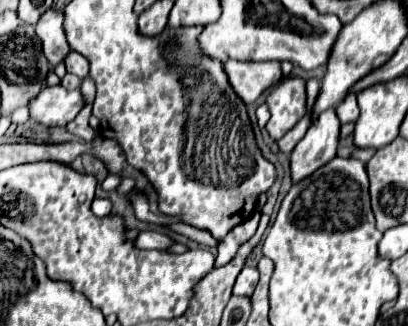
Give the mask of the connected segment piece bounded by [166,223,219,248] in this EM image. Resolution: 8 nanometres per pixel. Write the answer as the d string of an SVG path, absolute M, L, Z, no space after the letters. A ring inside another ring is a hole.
M174 223L166 225L166 227L196 242L207 242L207 245L210 245L211 247L216 248L219 244L209 231L200 230L183 223Z

